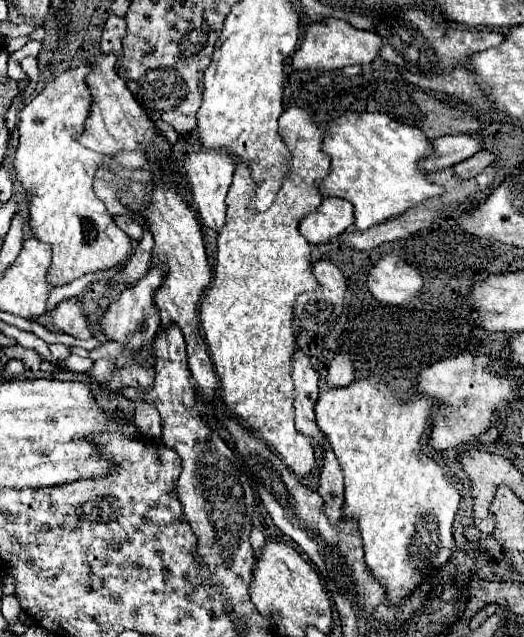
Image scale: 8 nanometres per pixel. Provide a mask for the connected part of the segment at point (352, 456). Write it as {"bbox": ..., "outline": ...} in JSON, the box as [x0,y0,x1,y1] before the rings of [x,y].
{"bbox":[316,376,470,602],"outline":[[[368,376],[364,378],[356,378],[352,384],[344,386],[344,388],[330,388],[326,384],[320,386],[320,396],[316,400],[316,424],[318,428],[328,436],[330,440],[330,446],[340,462],[340,468],[342,468],[342,474],[344,474],[344,506],[342,506],[342,514],[344,516],[352,516],[352,518],[358,518],[358,524],[360,524],[360,532],[362,532],[362,538],[364,538],[364,552],[366,552],[366,564],[368,568],[372,570],[372,574],[386,586],[388,590],[388,596],[390,600],[398,602],[402,600],[404,596],[408,596],[414,586],[418,582],[422,582],[422,578],[432,570],[432,568],[438,568],[440,564],[448,562],[448,558],[452,556],[452,548],[454,548],[454,526],[456,526],[456,520],[458,520],[458,514],[470,506],[470,488],[466,484],[466,478],[464,474],[458,474],[458,480],[454,476],[446,476],[446,472],[434,462],[432,456],[428,456],[424,450],[422,450],[422,444],[428,442],[428,418],[430,418],[430,410],[434,408],[434,400],[428,398],[428,396],[410,396],[408,400],[396,396],[394,388],[388,384],[388,382],[382,382],[382,380],[372,380]]]}

